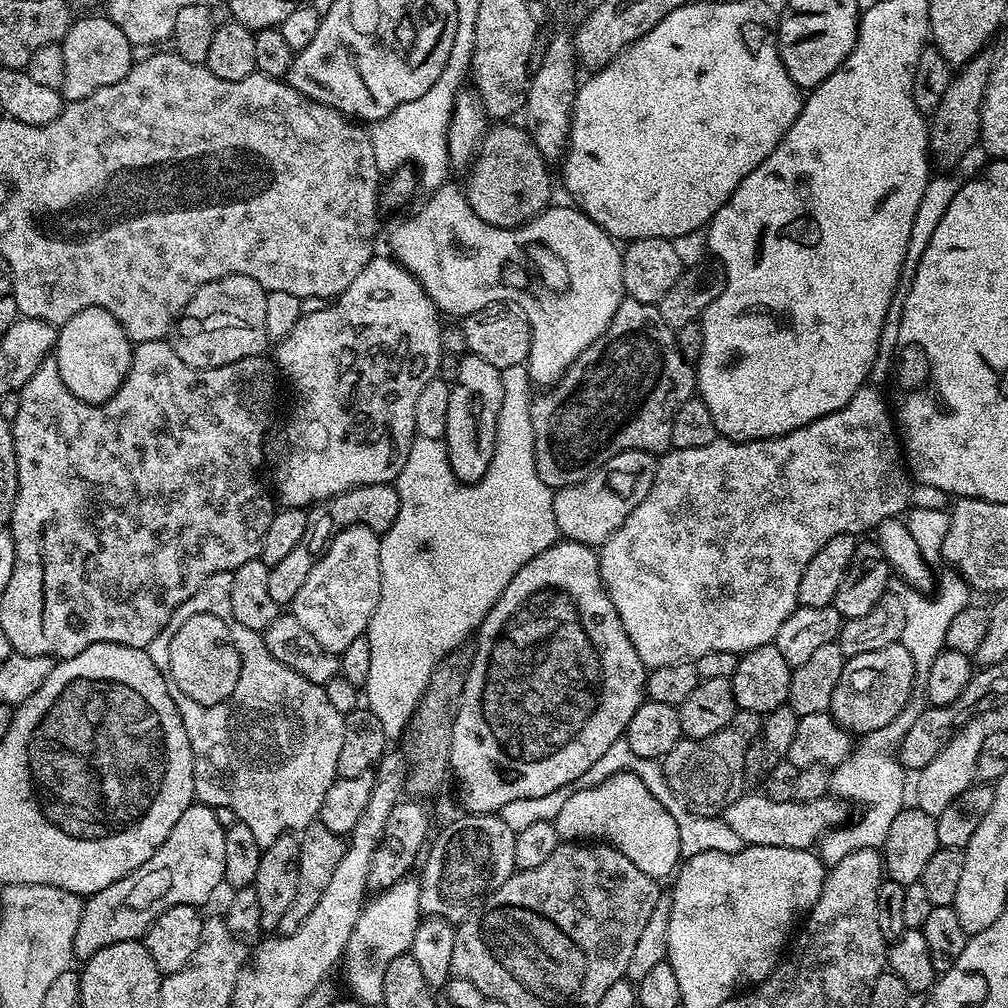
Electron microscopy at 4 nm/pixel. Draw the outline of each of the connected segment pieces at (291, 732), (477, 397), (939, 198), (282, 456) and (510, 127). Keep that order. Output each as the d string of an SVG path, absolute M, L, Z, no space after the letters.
M219 572L214 574L170 618L170 622L154 638L154 642L148 645L146 651L154 666L166 678L166 690L170 690L170 698L174 698L174 706L178 706L178 714L186 726L186 738L190 738L190 750L192 751L192 765L194 766L194 790L196 800L199 803L209 806L230 806L234 814L238 814L240 823L250 826L250 831L254 833L254 838L258 842L261 850L270 846L270 842L278 842L280 836L299 833L308 827L319 817L322 798L326 798L326 790L338 778L338 754L342 751L342 730L344 729L344 713L334 710L333 704L326 699L326 690L322 684L315 684L313 680L308 680L302 674L290 670L278 658L274 658L268 652L268 647L264 644L264 637L261 633L250 630L234 618L234 610L230 610L230 582L231 572Z
M471 354L460 357L458 378L450 385L450 406L446 410L446 434L448 461L452 473L461 484L477 484L486 474L496 453L496 431L498 414L502 410L504 379L499 368L490 366L486 358Z
M933 175L928 181L926 190L922 194L922 202L918 202L918 214L914 214L914 226L910 226L910 242L906 246L906 258L902 262L902 274L898 278L898 286L894 290L894 298L890 298L890 310L886 310L886 322L882 322L882 334L878 338L878 354L874 358L874 366L870 377L871 383L876 386L884 386L889 383L894 372L894 361L896 359L896 343L898 342L898 326L902 322L902 306L906 302L906 294L910 294L910 286L914 282L914 274L918 270L918 262L930 246L930 238L934 235L934 229L942 217L950 202L954 202L954 194L959 190L961 181L952 176Z
M373 255L358 274L358 278L354 278L354 282L346 286L343 294L325 303L324 308L318 310L318 314L301 316L298 326L294 326L294 330L290 330L290 334L286 334L286 338L275 345L274 363L282 373L283 379L285 376L293 384L292 392L296 395L296 409L293 410L292 417L285 422L284 429L276 437L273 435L270 440L270 468L272 464L272 476L276 479L274 492L279 503L285 508L307 509L317 504L319 500L331 500L333 496L363 484L391 484L402 470L402 466L406 466L410 446L417 437L414 426L414 406L418 402L418 394L422 394L426 382L437 379L440 370L442 316L432 304L426 290L417 282L416 277L411 276L397 260L384 256Z
M500 122L497 126L489 127L484 133L484 142L480 150L480 155L471 169L472 177L468 180L466 195L468 204L490 226L499 228L516 228L519 224L525 224L527 220L533 220L539 212L549 207L552 196L552 180L548 177L549 161L545 160L538 146L532 140L532 135L528 133L527 127L520 128L516 122Z

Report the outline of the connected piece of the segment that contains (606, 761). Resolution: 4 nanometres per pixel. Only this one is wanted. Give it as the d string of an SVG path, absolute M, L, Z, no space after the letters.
M627 739L616 740L614 746L610 746L610 750L606 750L606 754L602 754L602 758L598 758L598 762L594 762L594 766L590 766L590 770L586 770L586 774L582 774L582 778L576 780L575 787L590 788L593 784L600 784L619 772L632 772L638 778L642 778L642 782L646 782L646 790L650 790L650 794L654 794L654 798L662 802L662 806L671 814L674 822L678 822L681 857L687 858L707 852L734 854L745 848L742 838L738 838L738 834L734 834L734 830L730 830L730 826L726 826L726 822L720 816L699 816L686 807L670 790L664 777L663 763L650 758L638 758L638 754L630 750Z

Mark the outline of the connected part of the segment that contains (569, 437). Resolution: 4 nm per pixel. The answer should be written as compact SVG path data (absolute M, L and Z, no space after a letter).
M625 298L618 306L610 326L560 375L559 380L541 394L533 395L530 422L534 422L534 458L538 478L553 490L582 482L614 454L642 450L653 454L669 451L674 414L697 391L693 365L680 353L673 328L662 322L655 304Z

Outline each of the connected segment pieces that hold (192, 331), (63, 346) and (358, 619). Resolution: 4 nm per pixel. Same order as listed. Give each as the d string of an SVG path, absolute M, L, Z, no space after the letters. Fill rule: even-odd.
M236 272L233 276L218 278L212 282L212 286L206 286L206 290L208 292L204 292L204 298L218 298L218 304L230 312L206 310L204 316L196 316L190 310L183 310L174 325L174 335L170 340L178 358L182 358L182 362L191 368L217 368L236 364L242 358L261 355L265 351L264 347L270 344L266 324L258 324L260 320L266 320L268 293L264 287L254 282L254 278ZM228 300L246 300L246 312L238 312L240 308L228 304Z
M101 308L78 310L74 318L59 325L56 333L54 359L66 390L74 398L82 398L87 404L101 404L119 390L122 382L132 369L132 349L134 345L122 330L122 326L110 314Z
M355 524L342 530L330 542L324 557L310 570L302 590L294 594L290 605L290 615L304 627L306 634L311 634L314 642L322 646L324 652L339 654L354 642L354 638L365 635L368 623L378 606L378 598L382 590L382 570L380 569L380 536L370 530L367 524Z

